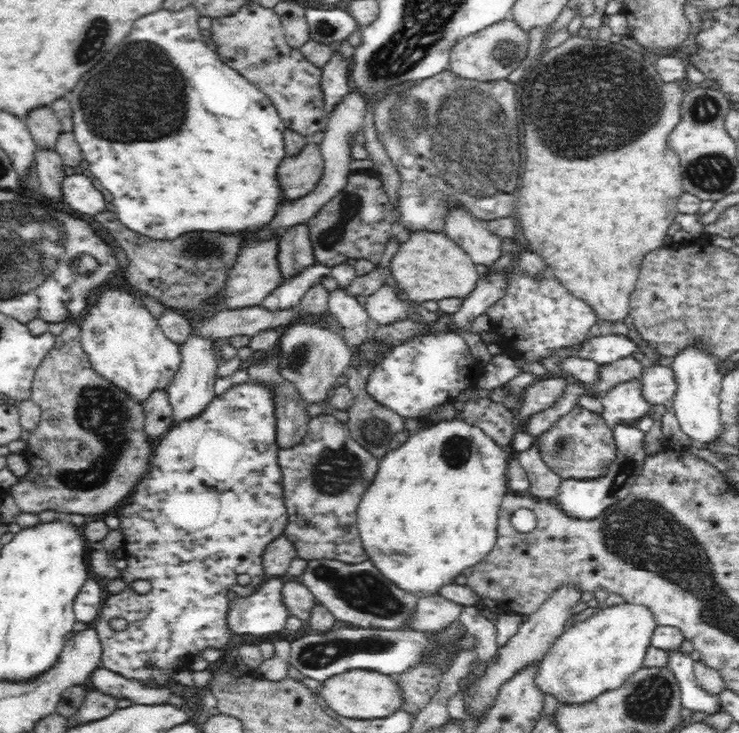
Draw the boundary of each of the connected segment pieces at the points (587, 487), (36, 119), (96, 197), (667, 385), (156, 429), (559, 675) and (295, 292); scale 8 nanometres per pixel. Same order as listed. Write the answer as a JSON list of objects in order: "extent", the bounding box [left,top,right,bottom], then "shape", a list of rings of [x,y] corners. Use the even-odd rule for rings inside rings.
[{"extent":[551,423,648,520],"shape":[[[624,423],[614,425],[612,430],[615,442],[618,443],[618,457],[608,468],[608,472],[602,477],[596,478],[596,480],[562,480],[556,496],[551,501],[566,516],[573,517],[574,520],[594,520],[604,510],[627,498],[634,480],[637,479],[642,470],[642,464],[645,463],[646,456],[648,456],[644,446],[642,446],[642,436],[644,434],[640,430],[630,428]]]},{"extent":[24,107,63,150],"shape":[[[51,107],[34,108],[24,119],[37,149],[56,150],[56,142],[63,132],[61,122]]]},{"extent":[62,171,106,216],"shape":[[[81,171],[62,180],[62,194],[64,204],[80,215],[95,216],[106,210],[104,195]]]},{"extent":[641,360,675,404],"shape":[[[650,360],[650,366],[645,366],[641,370],[642,393],[644,397],[653,404],[670,404],[675,396],[675,376],[671,366],[664,366],[658,361]]]},{"extent":[144,390,174,444],"shape":[[[154,390],[146,400],[144,400],[145,430],[151,442],[157,444],[174,424],[174,413],[172,405],[168,400],[166,390]]]},{"extent":[536,603,657,705],"shape":[[[622,603],[616,606],[603,606],[590,618],[575,623],[564,631],[548,649],[537,665],[536,685],[545,696],[555,698],[560,705],[584,705],[594,701],[605,691],[621,687],[629,676],[643,667],[646,649],[650,646],[650,635],[657,627],[653,613],[640,604]]]},{"extent":[261,264,332,312],"shape":[[[316,264],[310,268],[304,269],[298,276],[284,281],[272,294],[269,294],[262,302],[261,306],[270,312],[276,310],[290,310],[290,308],[299,308],[300,300],[304,292],[315,283],[331,275],[332,267]]]}]

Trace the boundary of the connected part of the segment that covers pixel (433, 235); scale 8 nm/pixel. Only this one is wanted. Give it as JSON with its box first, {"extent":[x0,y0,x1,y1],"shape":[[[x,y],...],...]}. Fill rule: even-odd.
{"extent":[390,231,479,304],"shape":[[[412,231],[390,262],[391,276],[408,293],[411,304],[445,298],[468,298],[479,281],[476,263],[442,231]]]}

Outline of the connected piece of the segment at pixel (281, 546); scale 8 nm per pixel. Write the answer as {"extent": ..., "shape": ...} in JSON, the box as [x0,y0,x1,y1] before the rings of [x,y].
{"extent":[263,535,297,578],"shape":[[[284,535],[273,540],[264,550],[263,570],[265,574],[278,578],[287,578],[291,561],[297,558],[297,550],[293,542]]]}

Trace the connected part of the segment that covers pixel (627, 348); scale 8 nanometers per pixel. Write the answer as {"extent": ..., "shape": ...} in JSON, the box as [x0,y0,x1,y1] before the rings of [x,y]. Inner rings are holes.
{"extent":[577,333,637,365],"shape":[[[612,333],[584,339],[579,344],[577,357],[582,360],[592,360],[602,365],[630,357],[630,354],[635,350],[637,350],[636,345],[628,337]]]}

